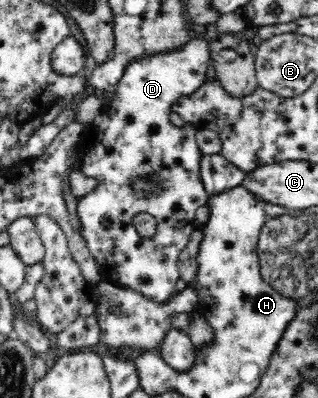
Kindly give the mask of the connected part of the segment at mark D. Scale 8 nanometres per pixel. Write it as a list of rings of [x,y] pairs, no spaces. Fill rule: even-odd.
[[[193,39],[174,51],[133,61],[123,73],[115,100],[107,103],[104,112],[91,124],[84,126],[75,146],[84,176],[97,180],[97,186],[77,201],[77,208],[83,225],[80,233],[97,261],[100,280],[133,289],[158,303],[165,303],[175,292],[175,284],[180,279],[179,255],[197,229],[196,210],[202,208],[208,198],[200,177],[203,153],[195,140],[198,128],[193,124],[177,127],[169,121],[169,114],[177,100],[192,96],[207,82],[209,62],[208,42],[204,39]],[[137,213],[155,216],[157,233],[153,239],[141,241],[134,228]]]

